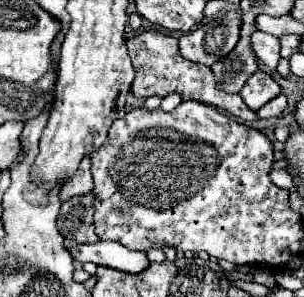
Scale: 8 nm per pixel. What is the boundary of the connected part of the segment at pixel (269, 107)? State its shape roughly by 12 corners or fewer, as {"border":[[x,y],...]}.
{"border":[[278,95],[258,109],[260,119],[278,117],[284,113],[288,99]]}

